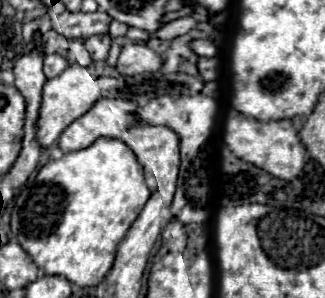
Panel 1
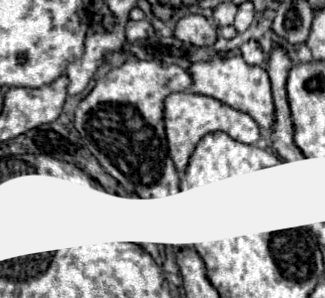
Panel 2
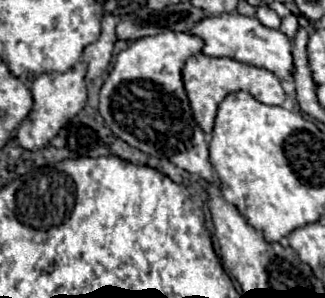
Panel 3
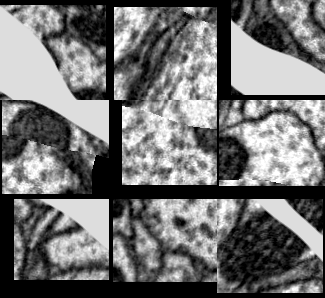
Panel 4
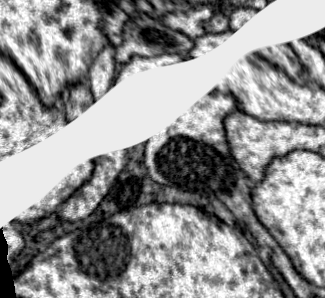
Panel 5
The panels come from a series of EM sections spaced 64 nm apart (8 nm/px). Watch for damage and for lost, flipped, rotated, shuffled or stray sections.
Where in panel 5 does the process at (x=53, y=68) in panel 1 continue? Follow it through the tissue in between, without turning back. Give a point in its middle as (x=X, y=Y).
(x=318, y=66)

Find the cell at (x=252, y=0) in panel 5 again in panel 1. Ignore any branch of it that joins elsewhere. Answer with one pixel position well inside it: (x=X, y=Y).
(x=97, y=46)

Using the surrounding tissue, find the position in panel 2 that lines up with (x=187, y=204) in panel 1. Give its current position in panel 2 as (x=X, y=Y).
(x=158, y=173)

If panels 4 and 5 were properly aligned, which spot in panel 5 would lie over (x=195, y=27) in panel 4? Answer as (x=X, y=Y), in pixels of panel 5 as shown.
(x=233, y=238)

